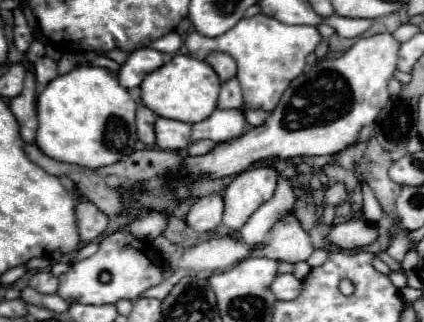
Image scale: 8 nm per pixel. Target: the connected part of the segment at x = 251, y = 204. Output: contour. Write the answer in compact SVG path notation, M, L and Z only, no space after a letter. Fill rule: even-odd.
M270 165L254 167L234 177L234 181L224 189L224 227L228 231L238 231L250 215L266 201L272 199L276 191L280 173Z

